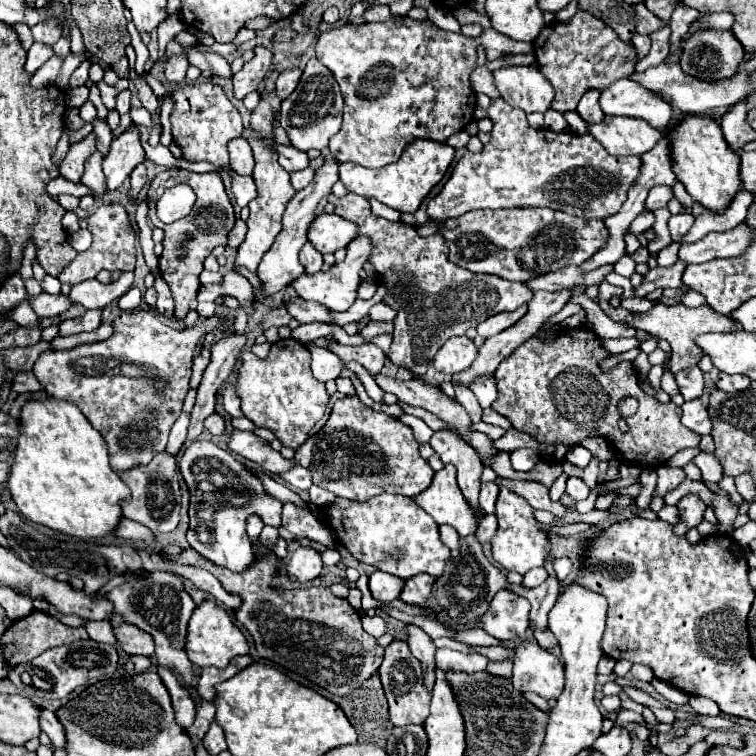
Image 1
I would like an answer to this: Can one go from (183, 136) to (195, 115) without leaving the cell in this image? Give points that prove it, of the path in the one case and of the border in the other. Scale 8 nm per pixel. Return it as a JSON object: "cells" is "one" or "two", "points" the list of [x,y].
{"cells":"one","points":[[187,125]]}

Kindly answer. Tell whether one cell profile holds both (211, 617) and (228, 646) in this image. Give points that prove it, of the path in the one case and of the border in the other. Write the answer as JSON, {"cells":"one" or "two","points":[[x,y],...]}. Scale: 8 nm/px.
{"cells":"one","points":[[208,632]]}

